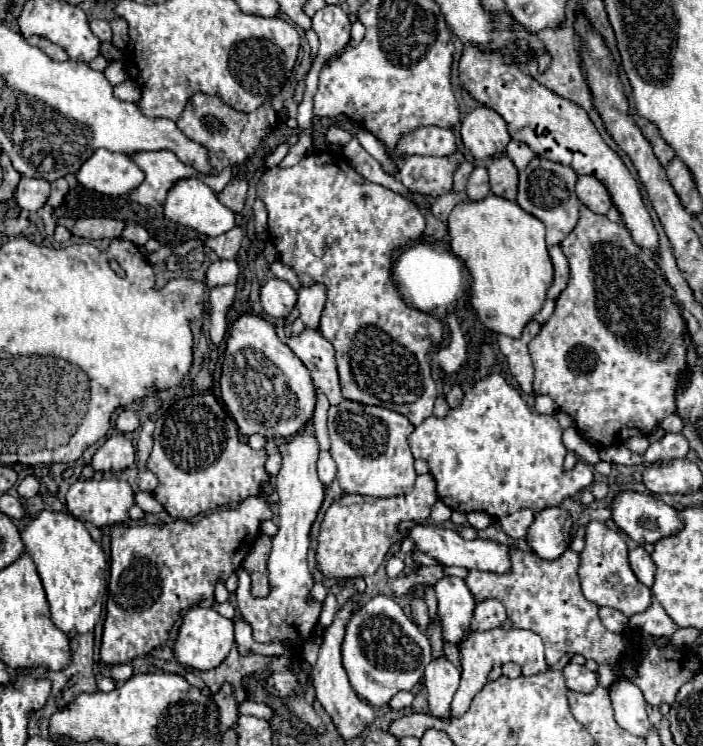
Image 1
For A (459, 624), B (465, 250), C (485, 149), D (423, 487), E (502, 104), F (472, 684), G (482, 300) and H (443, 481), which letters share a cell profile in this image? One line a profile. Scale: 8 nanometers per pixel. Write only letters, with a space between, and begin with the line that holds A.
A
B G
C
D
E
F
H

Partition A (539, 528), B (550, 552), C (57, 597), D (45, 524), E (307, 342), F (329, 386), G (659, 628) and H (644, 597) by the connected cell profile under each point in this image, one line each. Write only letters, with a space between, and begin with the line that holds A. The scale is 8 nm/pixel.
A B
C D
E F
G
H

